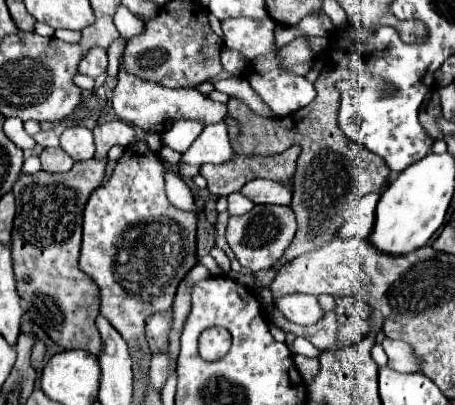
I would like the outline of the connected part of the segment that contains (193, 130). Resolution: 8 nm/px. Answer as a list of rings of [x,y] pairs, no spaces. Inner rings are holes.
[[[179,120],[175,122],[167,132],[159,134],[161,146],[173,148],[177,152],[187,152],[189,146],[193,144],[193,140],[201,134],[203,124],[201,122],[187,122],[187,120]]]

